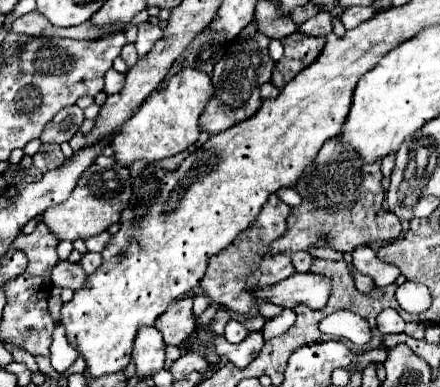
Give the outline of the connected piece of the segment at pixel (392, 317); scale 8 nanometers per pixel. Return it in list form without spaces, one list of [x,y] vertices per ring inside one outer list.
[[[384,309],[376,317],[376,327],[384,335],[388,335],[388,333],[402,333],[404,331],[404,319],[398,315],[396,309]]]

